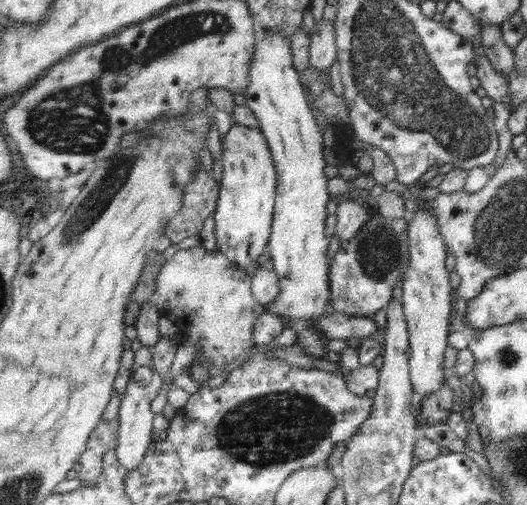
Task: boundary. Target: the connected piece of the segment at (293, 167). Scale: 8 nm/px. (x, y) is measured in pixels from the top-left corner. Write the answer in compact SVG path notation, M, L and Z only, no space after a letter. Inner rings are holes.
M259 30L257 47L255 50L255 61L251 64L251 85L245 92L245 103L258 117L261 131L271 146L271 153L275 159L276 171L278 172L278 196L275 204L275 218L273 220L271 242L268 253L272 258L273 266L280 277L281 293L278 298L264 306L264 312L284 318L288 328L294 330L297 336L296 344L302 347L311 358L324 356L328 349L326 343L332 339L328 338L317 328L320 318L324 314L334 311L332 307L331 289L331 263L328 263L328 236L326 236L326 218L329 216L328 202L333 199L326 176L326 154L324 146L323 131L316 122L315 114L311 105L306 100L307 92L302 87L301 76L294 68L292 60L292 48L290 41L281 32Z

